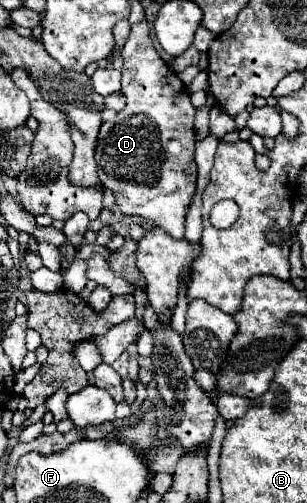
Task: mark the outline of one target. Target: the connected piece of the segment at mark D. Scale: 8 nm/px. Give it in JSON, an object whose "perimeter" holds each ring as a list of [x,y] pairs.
{"perimeter":[[[147,23],[131,25],[123,57],[121,93],[127,105],[113,121],[101,125],[99,149],[95,153],[99,179],[103,187],[115,191],[117,205],[125,215],[141,215],[173,239],[185,239],[185,219],[195,197],[193,119],[197,109],[189,101],[181,79],[153,47]]]}

